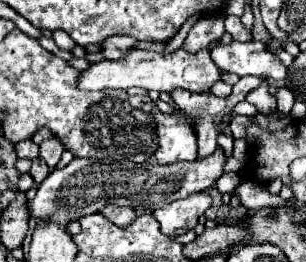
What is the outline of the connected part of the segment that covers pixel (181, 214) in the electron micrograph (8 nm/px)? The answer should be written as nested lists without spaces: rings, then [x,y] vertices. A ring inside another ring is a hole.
[[[203,192],[191,194],[181,200],[173,200],[171,204],[165,204],[151,214],[161,224],[161,232],[165,236],[181,236],[187,230],[193,230],[197,226],[199,216],[211,206],[211,198]]]

